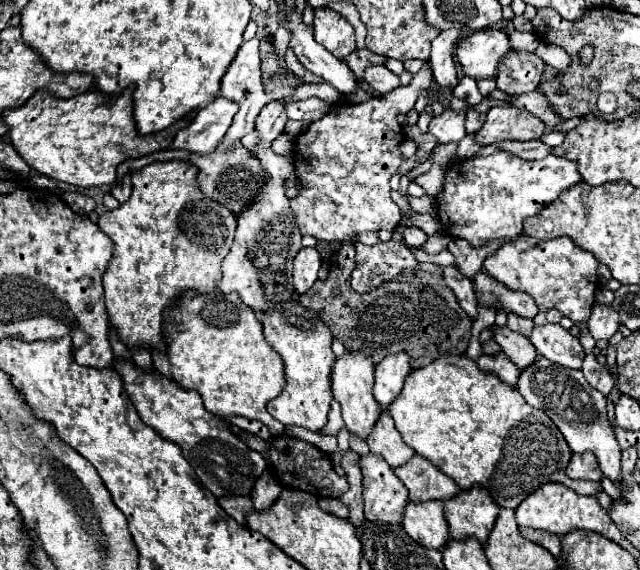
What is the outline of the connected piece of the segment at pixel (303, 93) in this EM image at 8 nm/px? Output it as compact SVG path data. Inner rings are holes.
M325 81L318 84L305 84L299 87L296 89L296 96L297 100L306 100L311 97L318 97L330 104L336 104L344 97L336 88L333 88L331 84Z

